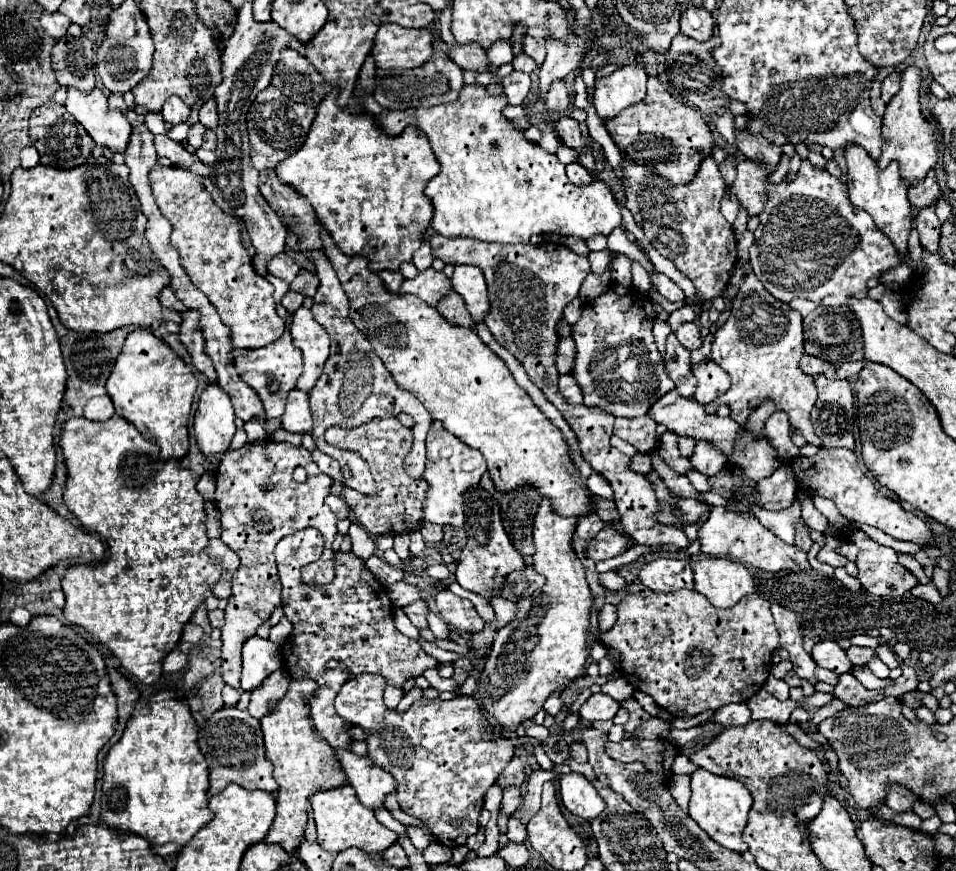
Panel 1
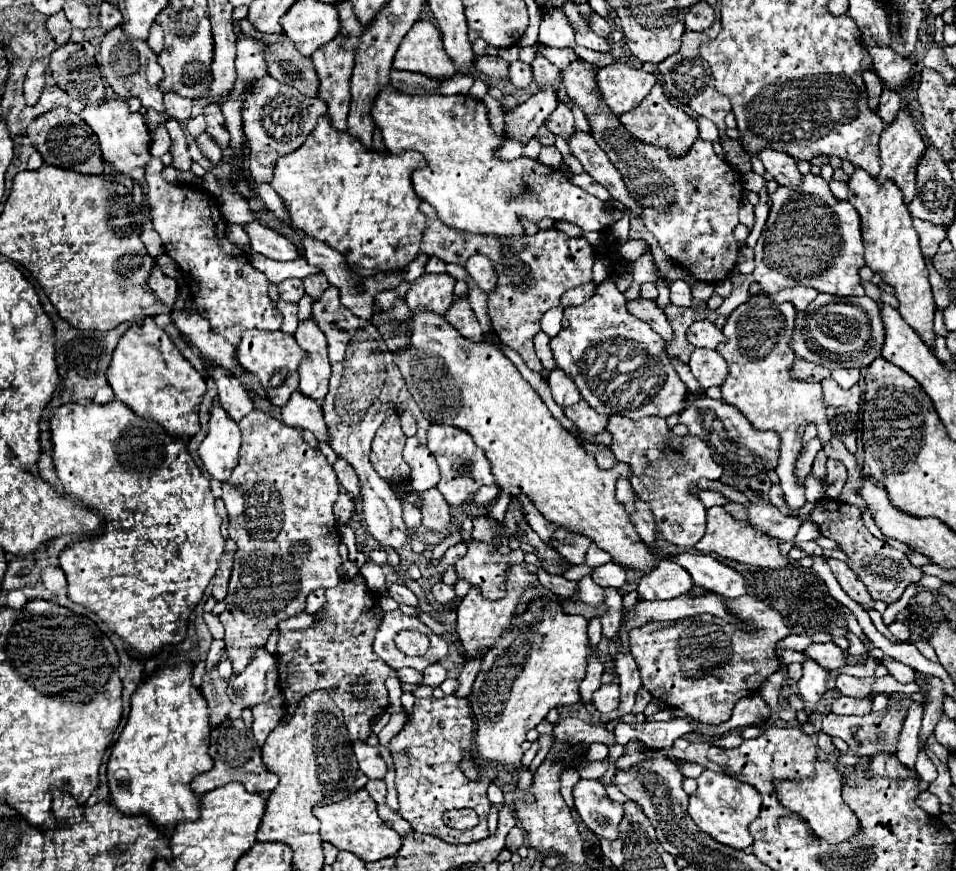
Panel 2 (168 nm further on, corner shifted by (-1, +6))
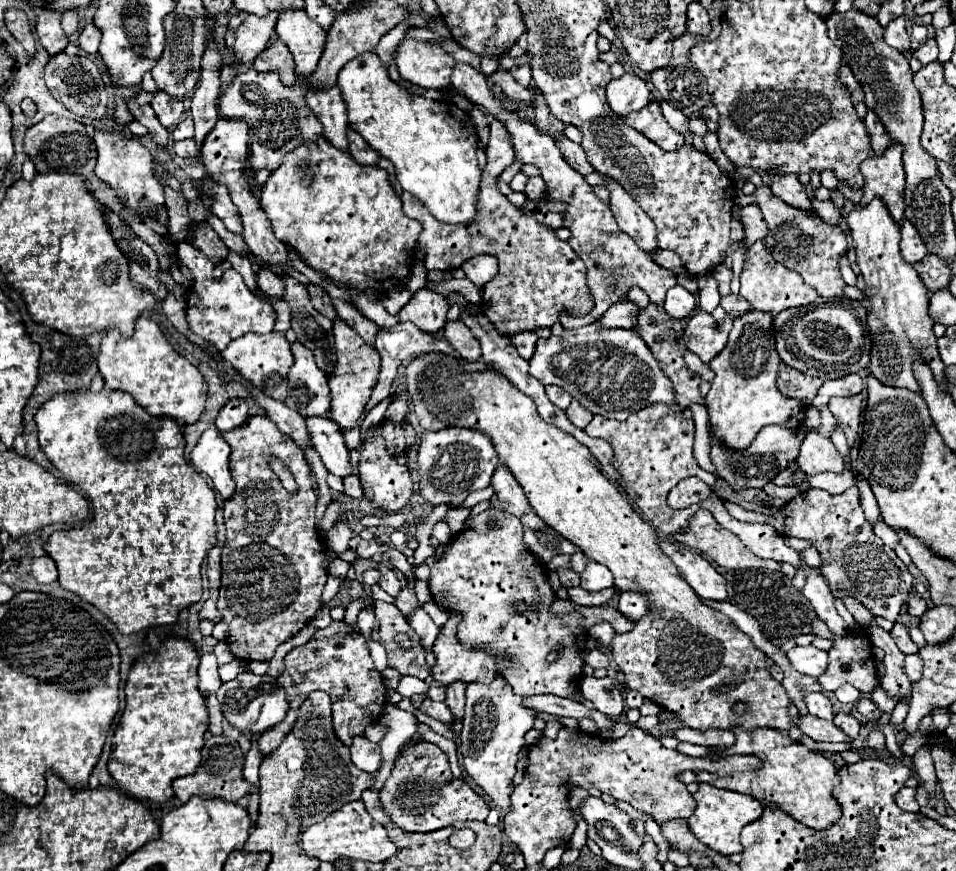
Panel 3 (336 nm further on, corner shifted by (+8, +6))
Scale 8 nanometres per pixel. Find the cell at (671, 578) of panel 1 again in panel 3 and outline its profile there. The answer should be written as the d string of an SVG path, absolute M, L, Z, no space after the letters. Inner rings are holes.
M623 591L619 595L619 605L617 609L627 615L629 619L641 619L647 611L649 611L649 603L647 603L647 595L643 595L643 591Z

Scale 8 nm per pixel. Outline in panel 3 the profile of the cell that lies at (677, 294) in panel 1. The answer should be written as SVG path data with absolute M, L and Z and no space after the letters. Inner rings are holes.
M675 285L667 291L667 299L665 299L663 307L671 317L681 319L681 317L691 315L691 311L695 309L695 297L681 285Z

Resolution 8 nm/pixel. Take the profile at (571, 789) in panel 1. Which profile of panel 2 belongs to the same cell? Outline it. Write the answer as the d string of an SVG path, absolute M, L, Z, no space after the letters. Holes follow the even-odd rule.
M580 779L574 787L576 811L586 827L608 841L618 839L624 807L606 795L606 789L596 779Z

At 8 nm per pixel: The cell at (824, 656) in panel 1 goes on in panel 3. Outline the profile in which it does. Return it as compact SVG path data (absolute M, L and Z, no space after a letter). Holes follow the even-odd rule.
M807 645L807 647L795 647L787 653L791 665L803 673L803 675L811 675L811 677L819 677L825 669L827 669L827 653Z

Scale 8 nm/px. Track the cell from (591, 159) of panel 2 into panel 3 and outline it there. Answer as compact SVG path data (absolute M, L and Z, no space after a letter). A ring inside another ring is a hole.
M603 175L603 179L605 179L605 187L609 191L609 197L611 197L609 207L615 215L621 231L631 235L645 253L655 251L657 249L655 223L645 215L645 211L639 207L639 203L623 187L619 187L615 183L615 179L611 179L609 175Z

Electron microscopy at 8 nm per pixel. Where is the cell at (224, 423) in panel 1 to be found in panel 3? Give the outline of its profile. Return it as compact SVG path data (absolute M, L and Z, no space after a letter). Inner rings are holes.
M215 425L203 431L191 451L193 467L211 479L213 487L221 493L223 499L229 499L235 491L235 483L229 475L229 453L231 447L227 445L227 441L223 441Z

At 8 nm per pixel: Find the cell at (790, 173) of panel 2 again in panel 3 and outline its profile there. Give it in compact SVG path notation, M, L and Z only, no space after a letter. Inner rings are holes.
M769 175L769 181L771 181L769 187L771 187L773 195L783 199L785 203L799 207L799 209L813 209L811 201L805 193L805 187L797 179L797 175L779 175L779 179L775 179L775 175Z

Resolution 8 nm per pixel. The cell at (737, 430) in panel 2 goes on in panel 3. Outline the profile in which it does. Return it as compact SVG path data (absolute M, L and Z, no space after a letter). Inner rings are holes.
M767 425L759 431L759 435L753 439L751 447L747 447L745 451L735 451L731 447L725 447L721 439L717 439L713 433L711 433L711 461L713 461L713 467L717 469L717 473L735 489L735 491L741 491L741 489L747 489L747 487L753 487L753 489L761 489L763 485L767 485L777 473L781 473L789 461L793 461L799 453L799 447L805 439L805 429L797 429L797 431L791 431L787 427L779 427L779 425Z

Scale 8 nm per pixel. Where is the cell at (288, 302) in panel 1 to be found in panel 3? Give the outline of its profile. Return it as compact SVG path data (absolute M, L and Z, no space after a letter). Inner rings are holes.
M261 269L257 273L257 285L259 289L269 295L269 297L283 297L285 291L285 279L279 277L277 273L269 271L269 269Z

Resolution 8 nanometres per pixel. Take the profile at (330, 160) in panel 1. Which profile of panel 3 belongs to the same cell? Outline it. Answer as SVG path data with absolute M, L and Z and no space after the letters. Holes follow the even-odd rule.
M319 135L317 141L301 143L283 157L283 163L275 171L271 171L261 189L261 209L267 213L275 237L295 249L309 267L359 291L375 289L385 293L403 287L417 237L423 229L419 221L403 213L401 197L395 193L385 169L377 165L359 165L349 151L333 147L323 135Z

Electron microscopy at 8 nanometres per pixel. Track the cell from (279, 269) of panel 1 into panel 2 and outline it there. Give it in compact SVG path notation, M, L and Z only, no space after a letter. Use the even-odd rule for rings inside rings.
M258 221L246 223L242 229L250 237L252 251L262 253L262 255L276 259L276 261L292 261L298 257L294 243L288 241L286 237L282 237L280 233L276 233L274 229L268 229L268 227L260 225Z

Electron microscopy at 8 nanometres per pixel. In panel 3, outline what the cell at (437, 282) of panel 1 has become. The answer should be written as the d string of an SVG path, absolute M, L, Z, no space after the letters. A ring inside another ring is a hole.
M419 289L399 311L399 321L411 321L425 333L437 333L447 321L449 303L431 289Z

